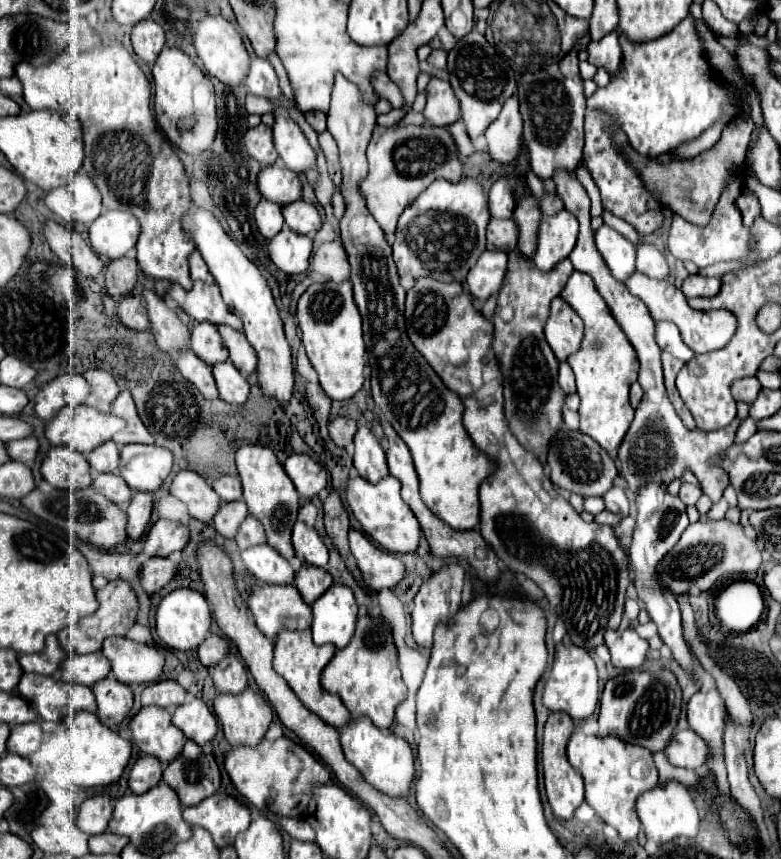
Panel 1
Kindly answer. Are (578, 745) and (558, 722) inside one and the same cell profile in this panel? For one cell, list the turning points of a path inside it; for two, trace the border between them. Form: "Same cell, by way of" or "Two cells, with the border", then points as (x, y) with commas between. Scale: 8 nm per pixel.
Two cells, with the border (574, 731), (567, 743), (566, 752), (569, 763), (579, 770), (583, 779)

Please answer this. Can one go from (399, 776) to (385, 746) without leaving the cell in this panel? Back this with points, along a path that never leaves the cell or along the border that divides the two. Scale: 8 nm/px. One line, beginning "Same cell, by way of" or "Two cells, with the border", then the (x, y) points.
Same cell, by way of (397, 774)

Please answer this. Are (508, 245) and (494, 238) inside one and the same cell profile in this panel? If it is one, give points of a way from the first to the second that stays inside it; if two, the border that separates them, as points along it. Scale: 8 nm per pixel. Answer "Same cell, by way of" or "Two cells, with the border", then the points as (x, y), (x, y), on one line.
Same cell, by way of (501, 241)

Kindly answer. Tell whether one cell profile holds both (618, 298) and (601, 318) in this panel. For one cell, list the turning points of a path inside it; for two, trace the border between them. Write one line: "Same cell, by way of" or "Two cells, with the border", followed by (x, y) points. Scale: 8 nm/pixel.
Two cells, with the border (587, 274), (593, 278), (597, 291), (599, 291), (605, 303), (607, 303), (607, 307), (611, 310), (615, 321), (621, 326), (631, 345)

